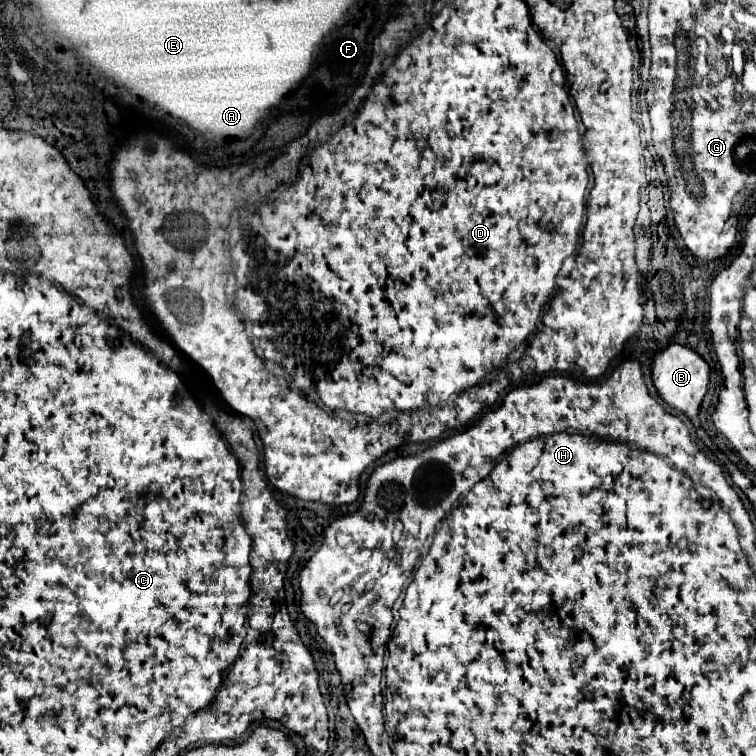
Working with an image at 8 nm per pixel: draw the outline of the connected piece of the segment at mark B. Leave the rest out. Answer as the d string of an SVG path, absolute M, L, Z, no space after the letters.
M671 344L663 352L657 352L653 358L653 384L659 390L659 396L667 396L665 402L669 406L681 410L691 420L698 438L708 448L713 448L713 443L700 426L698 418L701 400L707 394L707 386L709 386L709 364L691 348L685 348L681 344Z

